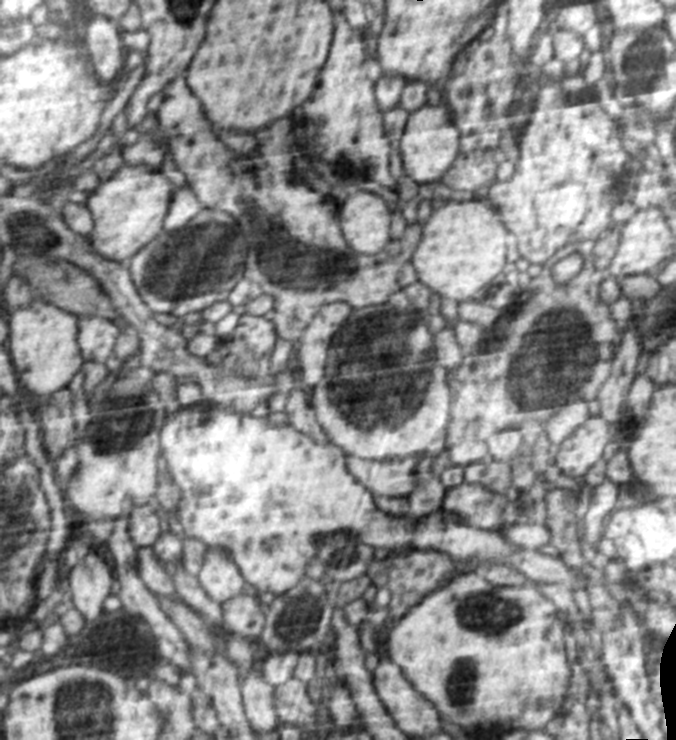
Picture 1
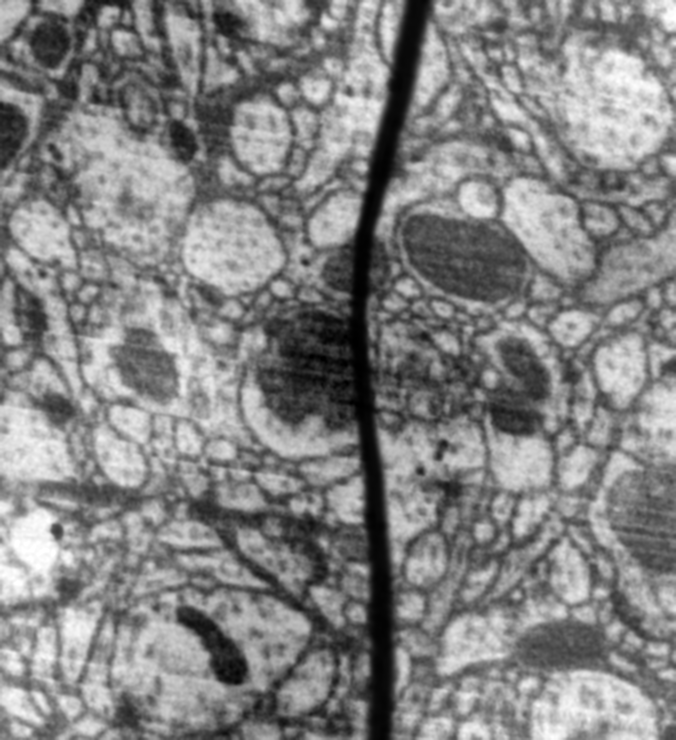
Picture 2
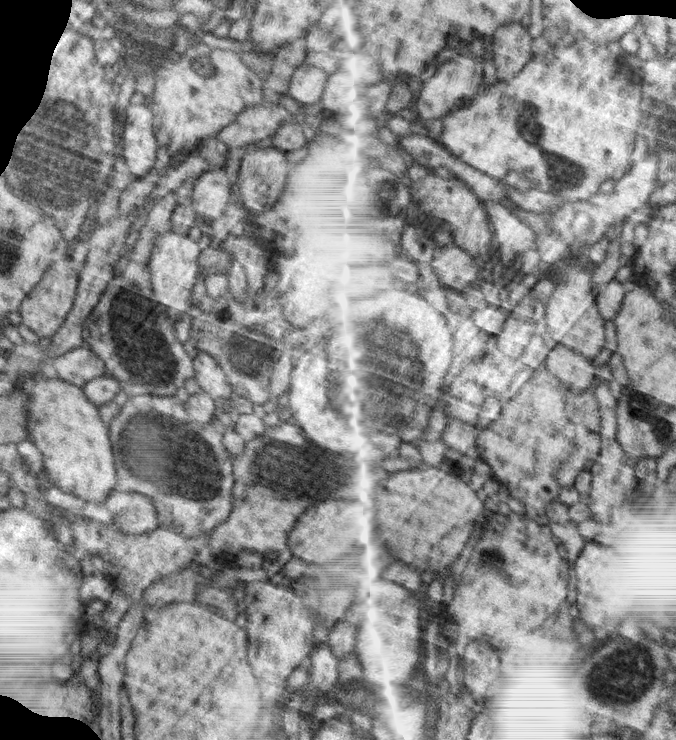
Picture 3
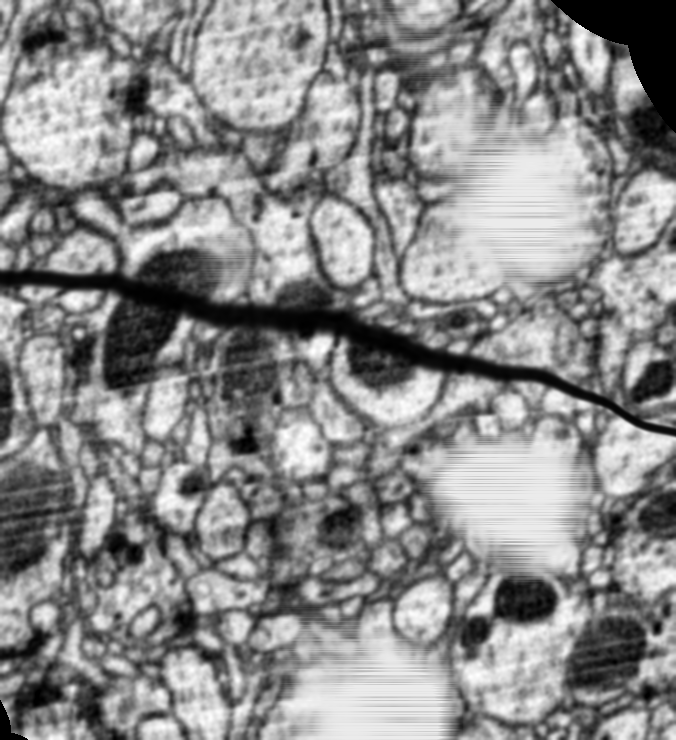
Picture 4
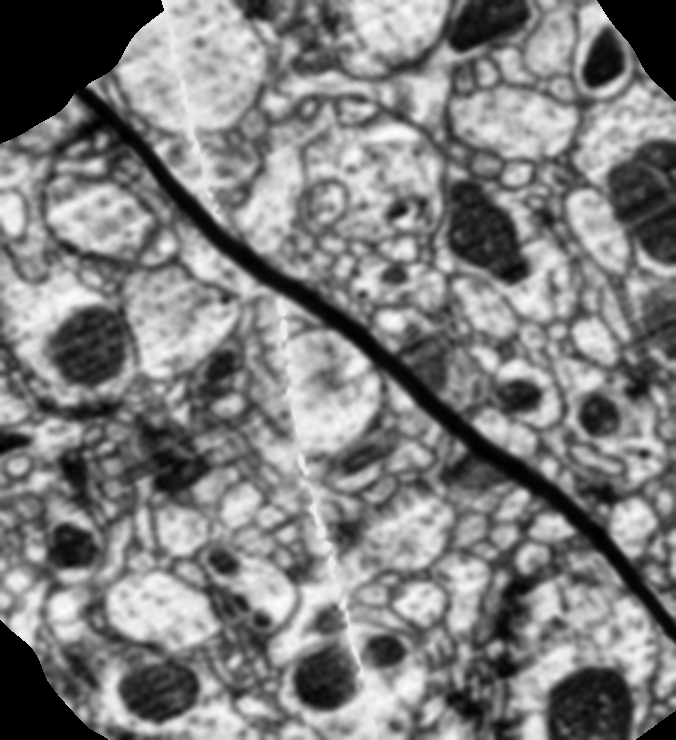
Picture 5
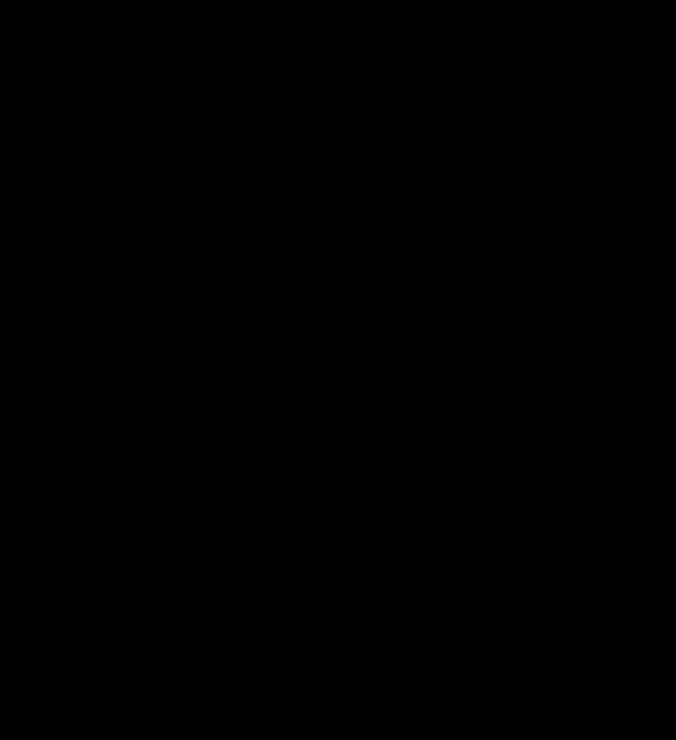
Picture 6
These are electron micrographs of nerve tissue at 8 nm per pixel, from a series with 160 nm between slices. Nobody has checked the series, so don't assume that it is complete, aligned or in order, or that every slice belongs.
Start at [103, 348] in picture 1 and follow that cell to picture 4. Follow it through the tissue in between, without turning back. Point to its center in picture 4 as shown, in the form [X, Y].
[81, 297]

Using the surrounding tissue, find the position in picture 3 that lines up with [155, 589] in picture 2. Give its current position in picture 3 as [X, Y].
[579, 195]

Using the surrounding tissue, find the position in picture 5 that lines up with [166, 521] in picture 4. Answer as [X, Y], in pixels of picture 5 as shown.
[560, 413]

